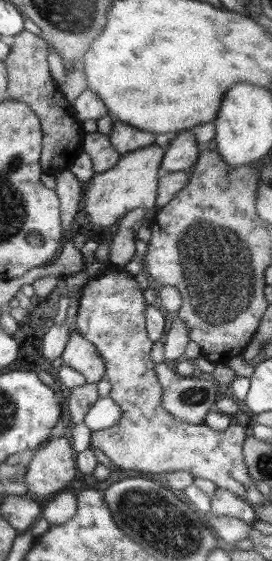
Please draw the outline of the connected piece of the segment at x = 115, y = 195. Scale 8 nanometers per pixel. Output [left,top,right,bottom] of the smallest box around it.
[83,144,164,231]

